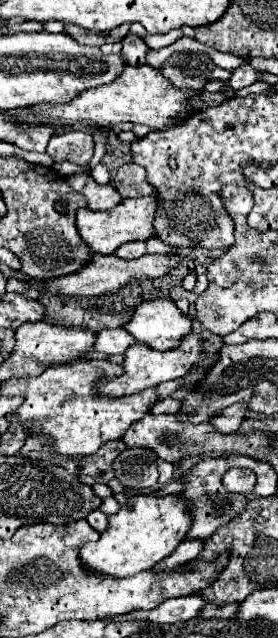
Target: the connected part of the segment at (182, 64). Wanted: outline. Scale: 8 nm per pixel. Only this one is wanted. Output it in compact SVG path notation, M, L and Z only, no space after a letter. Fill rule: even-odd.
M177 52L161 68L161 74L179 90L203 90L209 82L213 62L205 54Z

